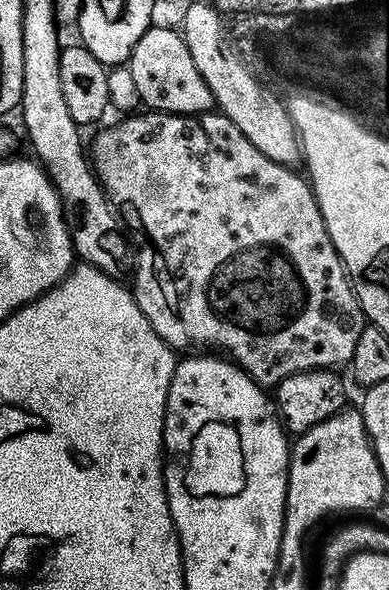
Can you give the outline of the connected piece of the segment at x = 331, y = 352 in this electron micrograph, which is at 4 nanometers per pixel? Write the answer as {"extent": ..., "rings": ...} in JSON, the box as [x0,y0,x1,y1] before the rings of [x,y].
{"extent":[91,112,363,388],"rings":[[[145,112],[141,119],[135,117],[137,116],[122,117],[122,122],[117,122],[94,136],[91,165],[128,237],[135,243],[137,283],[131,286],[131,293],[143,316],[147,316],[151,328],[155,328],[157,335],[168,346],[172,346],[174,351],[220,352],[224,357],[236,362],[242,370],[246,370],[253,377],[253,381],[266,388],[276,388],[285,377],[293,373],[310,370],[336,371],[339,366],[348,367],[353,360],[355,340],[359,340],[363,325],[361,305],[357,303],[357,294],[353,290],[345,265],[341,262],[339,252],[335,244],[331,244],[331,236],[327,232],[317,198],[313,195],[313,188],[308,181],[302,175],[300,178],[296,169],[263,156],[263,152],[259,152],[259,148],[255,148],[255,144],[251,144],[251,140],[247,140],[247,136],[243,136],[243,132],[239,132],[239,128],[235,128],[235,124],[231,124],[231,120],[223,113],[206,112],[186,116]]]}

